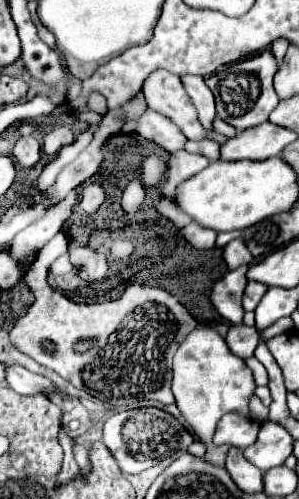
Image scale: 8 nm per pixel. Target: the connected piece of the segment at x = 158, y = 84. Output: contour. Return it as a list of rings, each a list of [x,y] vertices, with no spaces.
[[[154,70],[154,74],[146,78],[142,92],[146,96],[148,108],[168,116],[190,140],[214,138],[222,142],[222,138],[214,136],[214,132],[210,130],[206,132],[204,126],[198,122],[194,104],[190,102],[190,96],[186,94],[176,74],[170,74],[168,70]]]

